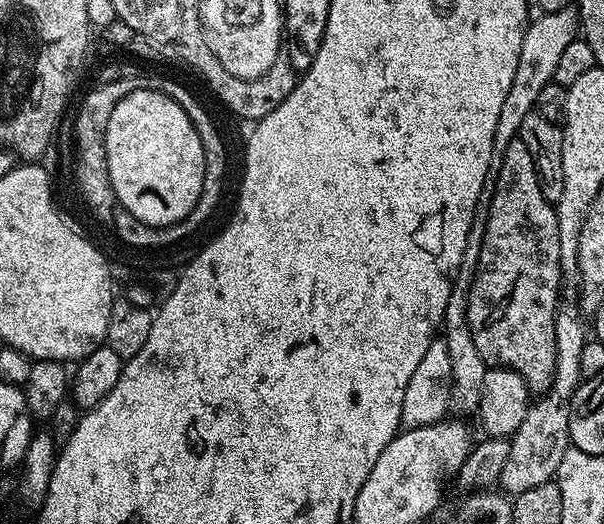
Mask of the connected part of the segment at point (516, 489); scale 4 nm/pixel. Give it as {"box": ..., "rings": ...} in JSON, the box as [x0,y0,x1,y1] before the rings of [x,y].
{"box":[499,302,586,497],"rings":[[[561,302],[556,309],[554,321],[554,341],[556,342],[556,372],[549,391],[543,392],[540,399],[531,404],[522,417],[522,425],[510,436],[510,457],[506,457],[506,465],[500,474],[499,486],[509,496],[515,497],[526,493],[526,489],[534,489],[537,485],[546,485],[555,480],[558,465],[562,465],[562,457],[566,457],[570,446],[568,438],[568,418],[572,394],[582,382],[580,374],[580,358],[586,342],[584,335],[584,319],[579,306],[575,302]]]}

